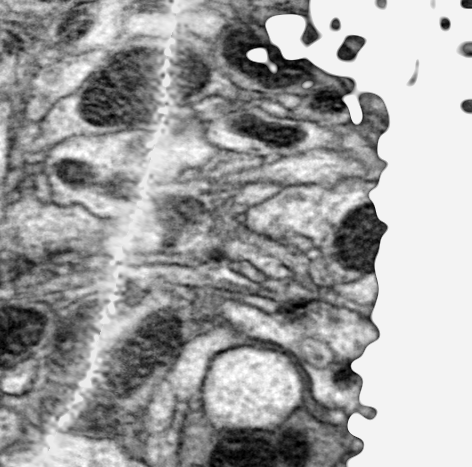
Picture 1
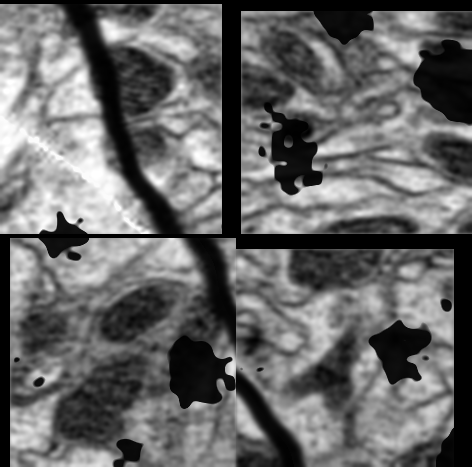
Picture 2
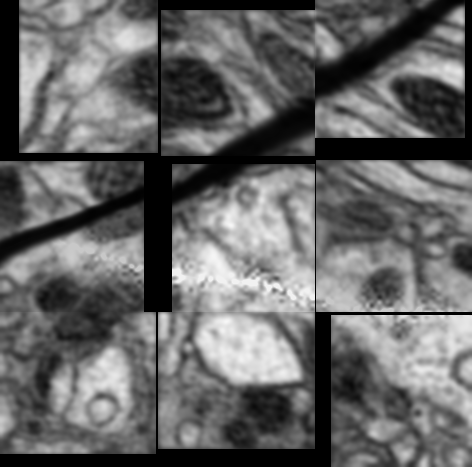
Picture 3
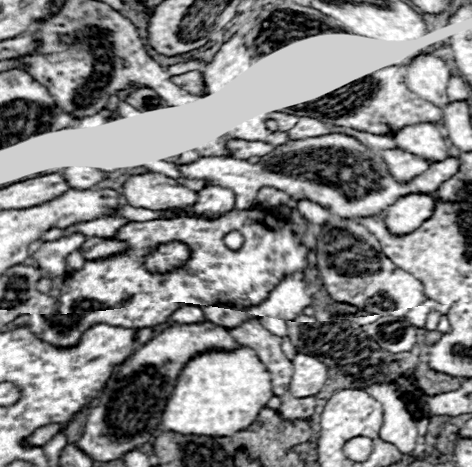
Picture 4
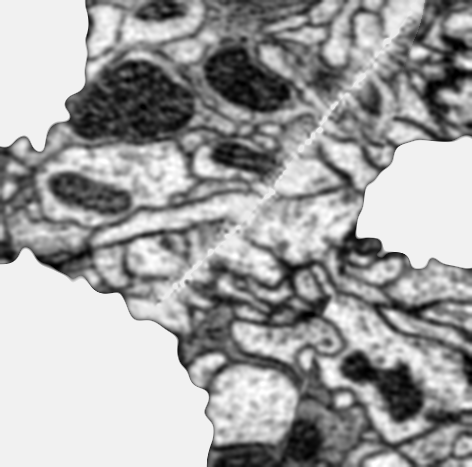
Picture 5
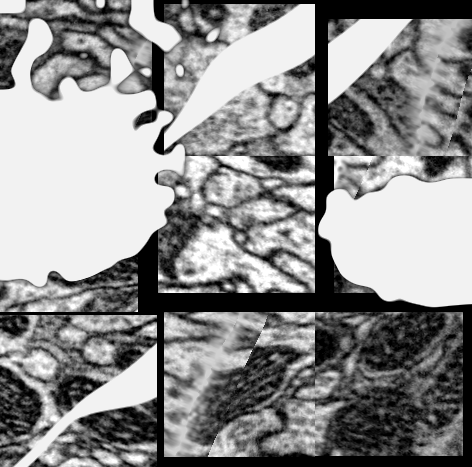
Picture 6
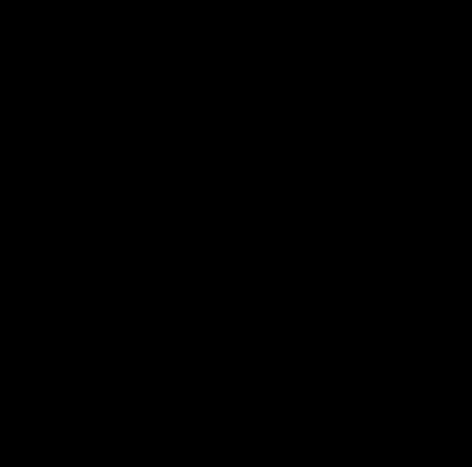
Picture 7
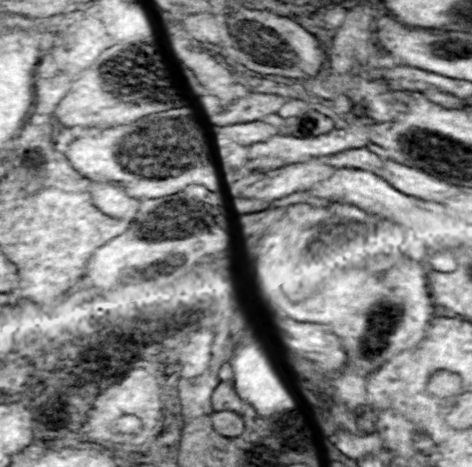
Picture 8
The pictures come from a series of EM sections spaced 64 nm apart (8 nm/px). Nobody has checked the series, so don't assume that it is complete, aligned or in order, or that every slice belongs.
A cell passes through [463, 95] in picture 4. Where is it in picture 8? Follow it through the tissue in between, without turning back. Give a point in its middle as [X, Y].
[47, 67]

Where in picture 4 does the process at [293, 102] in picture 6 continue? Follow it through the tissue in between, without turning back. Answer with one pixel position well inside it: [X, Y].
[411, 211]

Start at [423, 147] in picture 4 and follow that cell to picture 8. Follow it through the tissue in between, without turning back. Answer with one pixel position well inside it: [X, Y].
[63, 140]

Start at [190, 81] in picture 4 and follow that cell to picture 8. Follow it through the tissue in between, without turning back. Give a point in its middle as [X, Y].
[252, 108]

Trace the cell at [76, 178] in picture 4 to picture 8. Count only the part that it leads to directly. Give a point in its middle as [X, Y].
[360, 159]

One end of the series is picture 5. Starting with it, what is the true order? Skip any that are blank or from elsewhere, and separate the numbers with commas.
5, 1, 6, 2, 8, 3, 4

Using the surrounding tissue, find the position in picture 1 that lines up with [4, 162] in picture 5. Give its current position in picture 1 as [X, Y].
[12, 148]

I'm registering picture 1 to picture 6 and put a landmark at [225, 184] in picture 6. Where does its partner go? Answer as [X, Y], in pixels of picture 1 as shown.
[231, 170]

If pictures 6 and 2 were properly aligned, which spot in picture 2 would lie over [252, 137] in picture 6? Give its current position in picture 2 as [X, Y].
[134, 255]

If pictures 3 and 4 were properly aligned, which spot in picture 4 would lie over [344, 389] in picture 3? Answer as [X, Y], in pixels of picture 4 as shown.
[136, 413]

